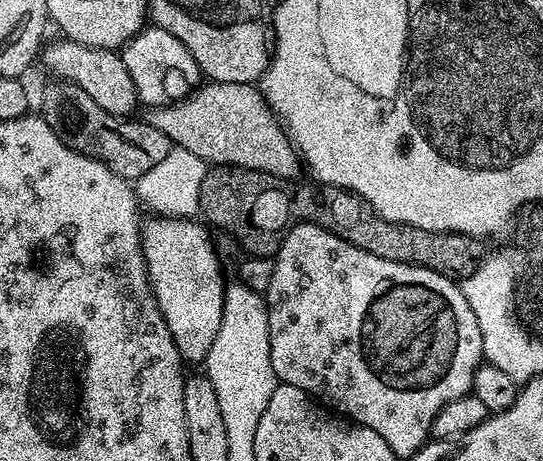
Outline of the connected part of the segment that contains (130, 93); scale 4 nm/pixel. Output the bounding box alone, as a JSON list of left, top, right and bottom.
[40,38,140,118]

